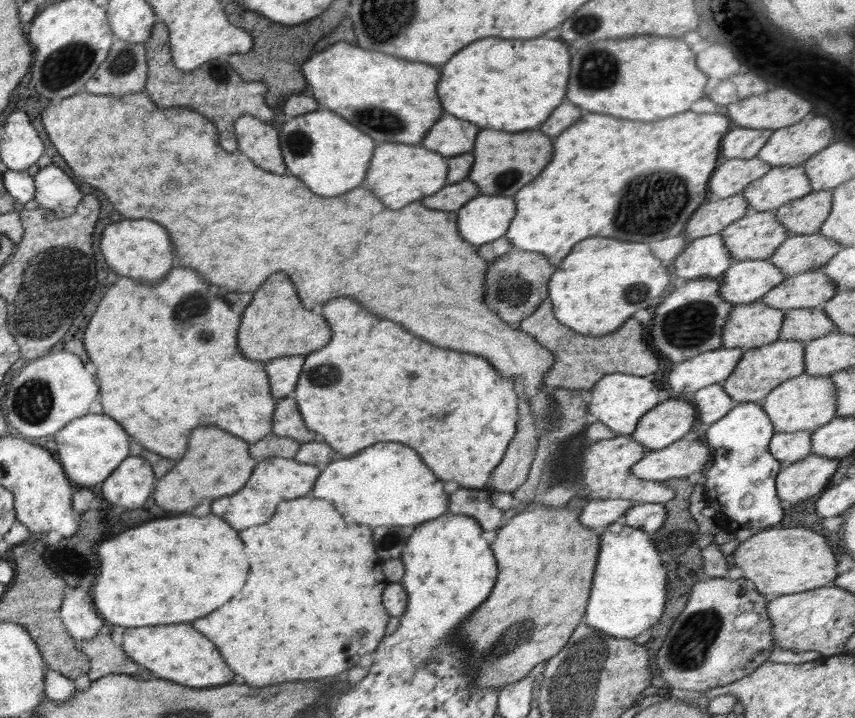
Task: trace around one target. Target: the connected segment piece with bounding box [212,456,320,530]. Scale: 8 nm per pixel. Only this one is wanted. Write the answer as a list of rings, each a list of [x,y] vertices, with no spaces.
[[[280,456],[266,458],[254,468],[254,474],[250,476],[250,480],[246,482],[246,486],[240,492],[212,502],[212,514],[220,516],[236,530],[264,524],[266,520],[270,520],[270,516],[276,512],[276,506],[282,500],[292,500],[292,498],[308,494],[316,482],[318,474],[320,474],[320,470],[314,464],[300,464],[300,462],[296,462],[296,459],[286,460]]]

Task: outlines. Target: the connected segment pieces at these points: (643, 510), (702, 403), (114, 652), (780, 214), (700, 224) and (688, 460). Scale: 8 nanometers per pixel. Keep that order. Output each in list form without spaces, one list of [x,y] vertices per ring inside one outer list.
[[[664,503],[638,504],[624,514],[623,520],[627,526],[642,530],[649,535],[664,526],[668,517]]]
[[[722,383],[710,384],[695,392],[692,403],[696,407],[697,420],[704,424],[714,424],[728,414],[736,404],[724,391]]]
[[[108,629],[102,630],[98,635],[94,636],[92,640],[86,640],[86,642],[82,642],[82,650],[89,656],[92,661],[92,666],[88,672],[88,678],[90,678],[91,682],[96,681],[98,679],[102,679],[108,675],[133,675],[137,676],[139,671],[142,669],[142,666],[137,663],[137,661],[133,661],[129,655],[125,652],[124,648],[120,648],[120,646],[116,646],[114,642],[112,642],[112,638],[110,638],[110,634],[104,634],[104,631],[109,631]]]
[[[832,190],[812,191],[802,198],[778,207],[776,219],[791,235],[809,235],[818,232],[830,214]]]
[[[741,193],[717,201],[706,200],[685,224],[688,241],[721,233],[729,224],[748,214],[748,201]]]
[[[702,438],[691,442],[681,439],[660,450],[649,450],[642,457],[642,460],[638,460],[635,466],[630,468],[630,471],[639,479],[665,481],[704,471],[704,466],[706,466],[708,460],[710,460],[710,447],[706,445]]]

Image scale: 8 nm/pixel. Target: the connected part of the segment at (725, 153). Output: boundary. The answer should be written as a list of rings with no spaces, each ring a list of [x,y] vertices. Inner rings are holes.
[[[732,126],[721,141],[721,161],[756,157],[772,133],[772,129]]]

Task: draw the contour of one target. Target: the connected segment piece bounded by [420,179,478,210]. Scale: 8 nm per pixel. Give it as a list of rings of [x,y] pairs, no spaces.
[[[466,179],[458,184],[446,186],[434,196],[426,196],[420,202],[434,210],[458,210],[463,204],[470,202],[474,196],[478,196],[478,186]]]

